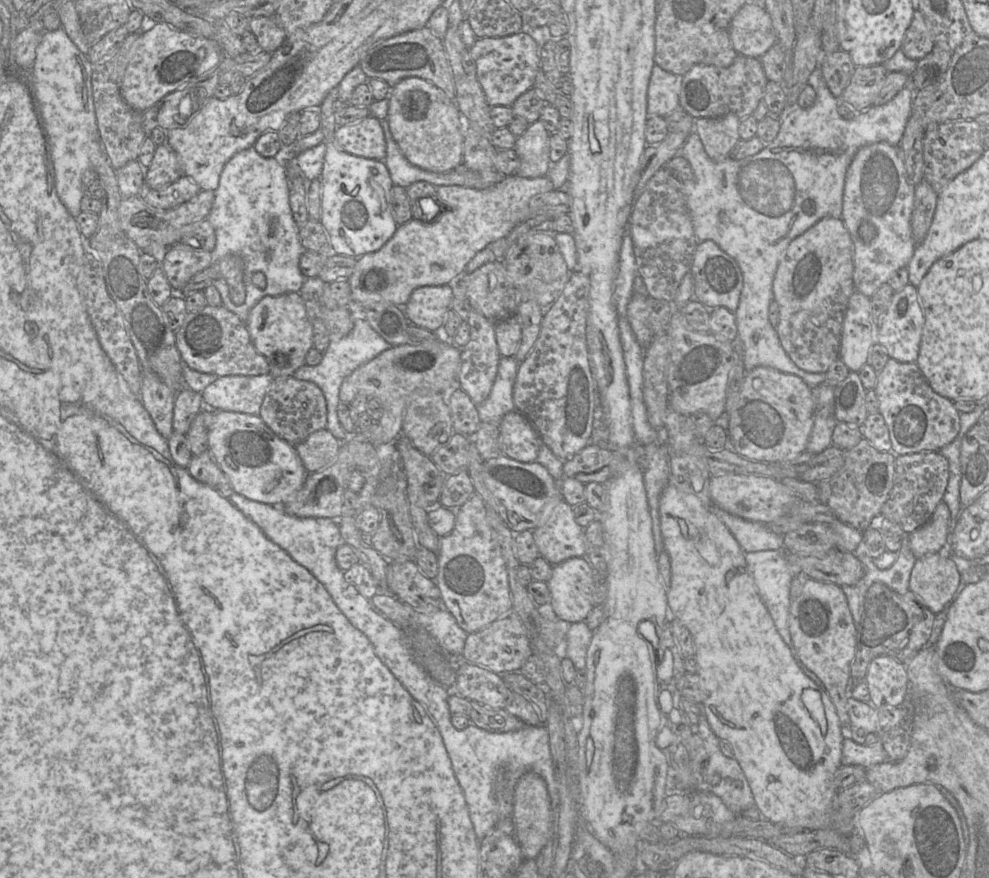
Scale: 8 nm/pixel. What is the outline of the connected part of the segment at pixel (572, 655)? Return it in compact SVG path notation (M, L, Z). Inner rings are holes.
M585 621L568 625L561 653L573 662L577 670L585 670L586 654L592 635L593 631Z

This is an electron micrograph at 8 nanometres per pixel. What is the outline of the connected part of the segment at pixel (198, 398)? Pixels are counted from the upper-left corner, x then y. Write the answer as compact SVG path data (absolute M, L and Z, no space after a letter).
M187 387L177 392L173 411L174 432L186 434L191 423L203 407L204 403L201 393L194 392Z

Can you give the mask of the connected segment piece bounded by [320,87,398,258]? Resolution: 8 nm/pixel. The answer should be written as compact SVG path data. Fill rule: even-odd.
M337 87L330 91L320 105L321 130L326 153L321 173L322 203L320 222L330 240L330 252L359 258L376 252L394 235L398 224L393 216L391 190L394 186L383 160L355 156L337 149L334 134L337 129L334 103Z

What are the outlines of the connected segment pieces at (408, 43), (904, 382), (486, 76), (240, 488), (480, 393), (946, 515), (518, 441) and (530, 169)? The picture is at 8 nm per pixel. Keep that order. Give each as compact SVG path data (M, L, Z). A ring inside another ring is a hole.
M427 26L380 41L368 51L359 66L369 79L384 80L391 88L404 78L420 77L432 82L443 90L448 98L455 101L453 71L443 39L437 37Z
M889 358L877 374L874 391L879 401L879 413L889 430L895 456L939 451L958 435L959 411L952 400L931 388L916 363L901 363Z
M527 33L504 37L477 38L469 49L476 67L477 80L490 107L512 106L514 101L534 86L540 68L540 48Z
M206 410L208 452L227 476L234 492L251 500L282 506L293 499L308 472L296 447L278 437L260 415Z
M474 309L471 310L467 322L470 327L470 339L461 348L459 383L460 387L470 396L473 403L477 406L489 396L502 356L498 350L495 326L493 324Z
M941 501L928 522L907 535L910 549L917 559L938 553L945 546L950 519L950 510L947 504Z
M518 410L508 412L499 424L502 454L520 462L534 462L543 443L537 430Z
M537 120L517 138L513 149L521 161L518 176L538 178L548 175L552 165L549 157L549 136L542 122Z

